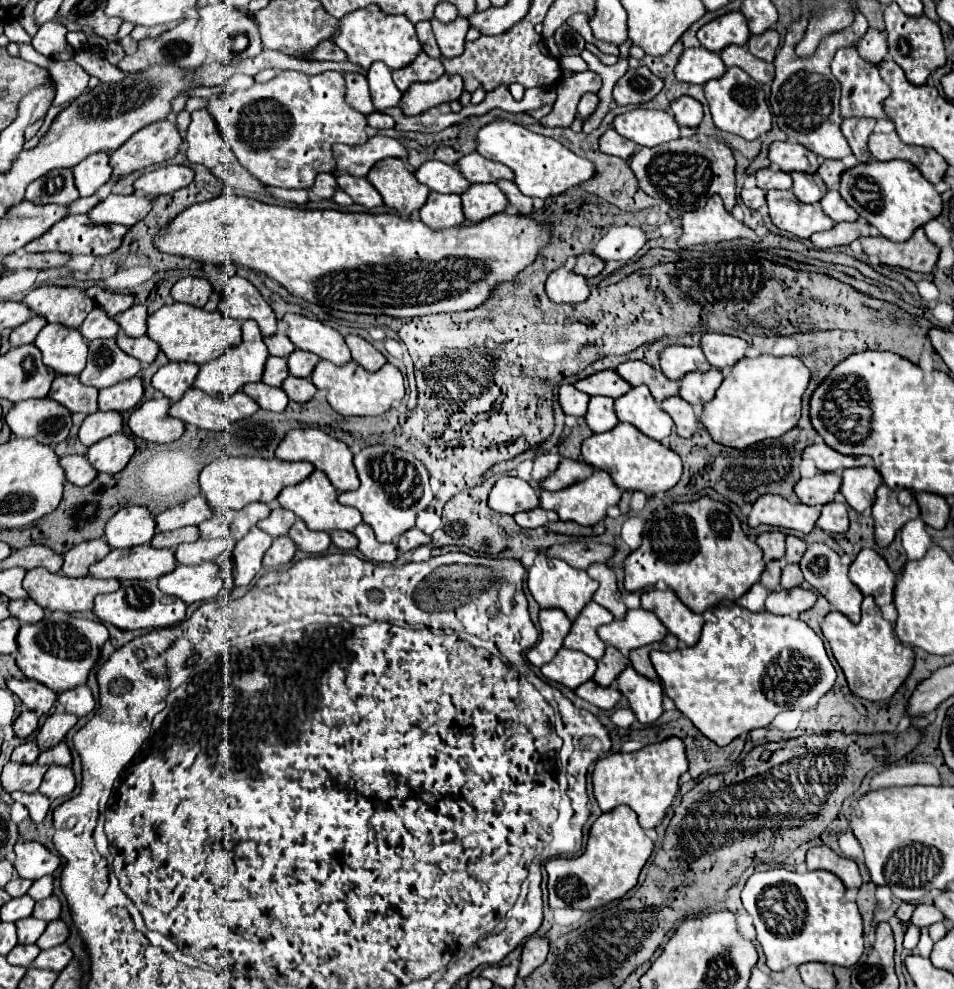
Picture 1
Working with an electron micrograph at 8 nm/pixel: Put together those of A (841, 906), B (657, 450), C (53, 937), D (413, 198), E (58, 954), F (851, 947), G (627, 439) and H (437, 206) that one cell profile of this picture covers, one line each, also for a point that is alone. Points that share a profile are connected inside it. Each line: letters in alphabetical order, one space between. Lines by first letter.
A F
B G
C
D
E
H

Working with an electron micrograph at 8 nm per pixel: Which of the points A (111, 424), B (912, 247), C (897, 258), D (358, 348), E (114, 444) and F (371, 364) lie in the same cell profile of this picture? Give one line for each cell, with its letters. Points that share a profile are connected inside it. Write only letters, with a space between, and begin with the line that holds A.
A
B C
D F
E

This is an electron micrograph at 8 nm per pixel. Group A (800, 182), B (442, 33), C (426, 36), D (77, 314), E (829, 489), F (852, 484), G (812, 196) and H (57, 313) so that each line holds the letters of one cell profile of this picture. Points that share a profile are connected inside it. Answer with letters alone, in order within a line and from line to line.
A G
B
C
D H
E
F

